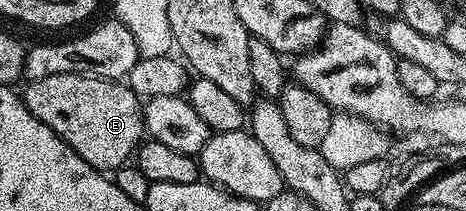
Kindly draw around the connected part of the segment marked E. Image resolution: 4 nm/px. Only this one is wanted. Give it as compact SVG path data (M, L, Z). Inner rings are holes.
M59 74L31 80L22 90L26 108L50 128L86 164L101 172L113 172L131 159L145 137L141 99L120 80L94 78L90 74Z

